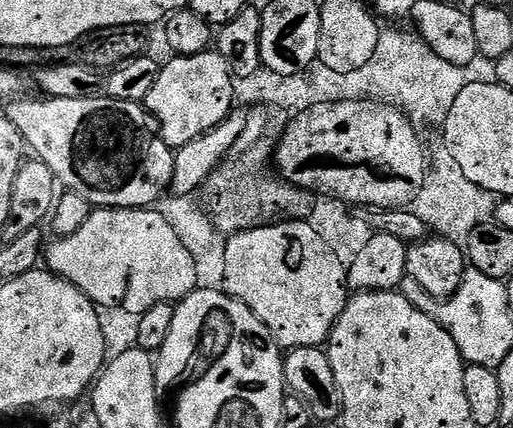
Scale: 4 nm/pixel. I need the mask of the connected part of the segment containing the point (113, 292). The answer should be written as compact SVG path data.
M101 207L92 210L89 221L77 229L77 233L52 238L45 247L45 267L55 275L69 281L81 293L85 293L100 309L120 307L136 317L143 315L153 305L178 304L199 287L197 267L189 250L181 245L180 238L173 233L172 226L156 209L138 207Z

